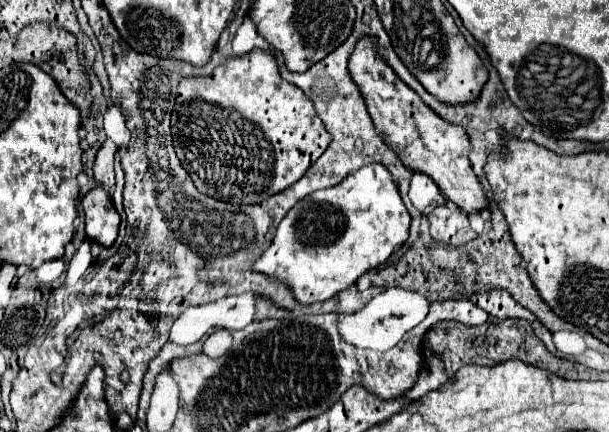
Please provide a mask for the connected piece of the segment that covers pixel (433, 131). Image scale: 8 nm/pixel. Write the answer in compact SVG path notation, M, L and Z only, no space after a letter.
M369 37L357 43L357 49L349 59L349 73L365 97L367 111L373 119L377 133L393 151L397 151L401 163L409 171L419 171L429 175L443 193L443 197L455 203L467 215L481 213L483 209L489 207L483 187L477 181L469 161L471 143L465 129L441 121L429 107L425 107L425 103L417 97L417 93L413 93L393 73L393 69L389 69L389 65L385 65L385 61L377 57L375 45L373 41L369 41Z

